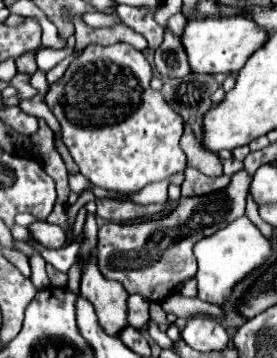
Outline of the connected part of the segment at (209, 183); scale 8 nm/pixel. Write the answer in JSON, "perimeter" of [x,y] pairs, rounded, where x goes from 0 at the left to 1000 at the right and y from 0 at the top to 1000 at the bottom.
{"perimeter":[[[675,469],[668,475],[668,508],[653,520],[653,547],[661,553],[690,553],[690,547],[740,547],[762,542],[776,531],[805,531],[819,525],[827,497],[819,492],[791,492],[791,497],[755,497],[740,486],[726,486],[704,469]]]}

